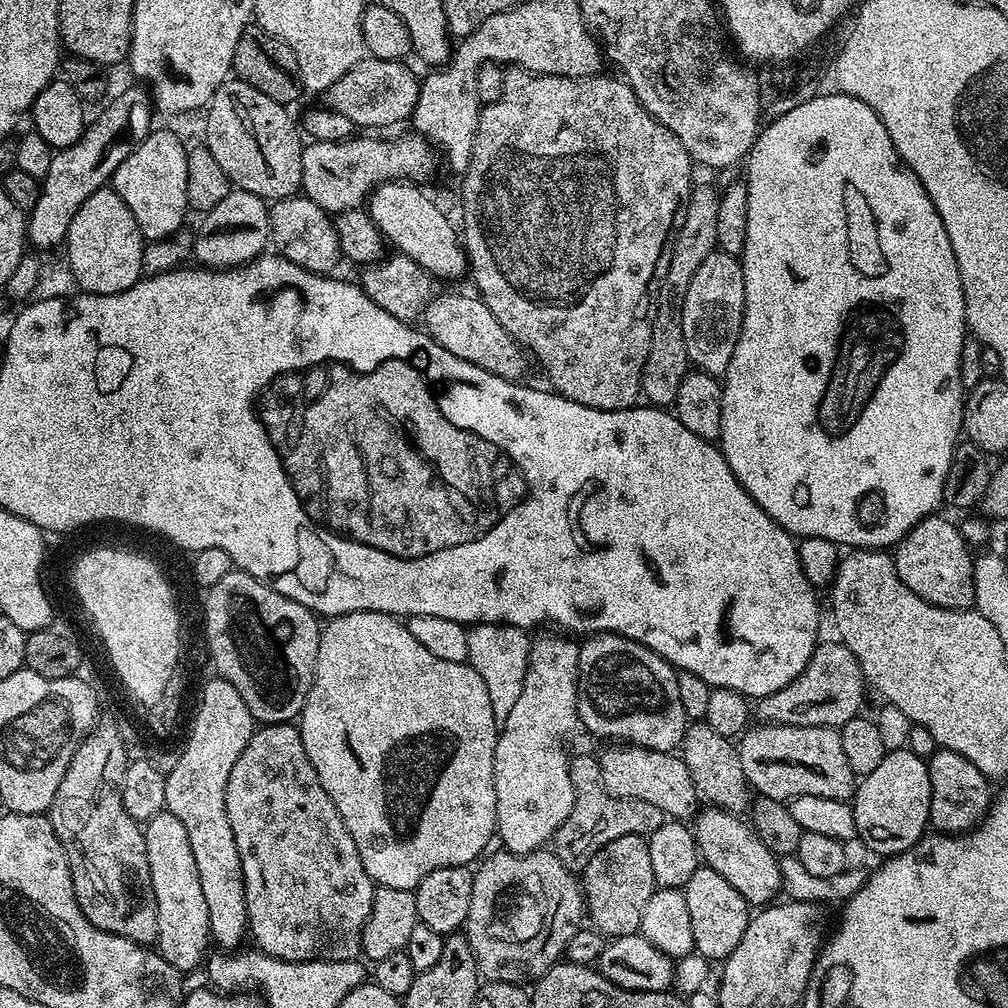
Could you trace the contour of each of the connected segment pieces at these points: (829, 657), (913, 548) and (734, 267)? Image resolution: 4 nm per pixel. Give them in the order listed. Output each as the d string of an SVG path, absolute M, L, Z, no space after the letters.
M831 638L817 643L810 662L794 682L782 686L769 696L759 697L754 704L757 721L766 724L785 724L786 726L814 726L815 728L839 729L846 722L861 715L864 704L866 681L858 666L858 658L839 639Z
M941 514L919 520L895 545L894 559L898 578L928 604L943 608L972 608L975 605L973 553L959 527Z
M719 250L711 252L706 262L698 266L694 278L690 278L690 286L682 302L680 329L682 338L686 338L686 354L693 369L723 377L738 342L745 302L746 290L739 259Z

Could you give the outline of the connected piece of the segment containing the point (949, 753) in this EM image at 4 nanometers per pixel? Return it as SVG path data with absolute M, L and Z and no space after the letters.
M940 746L936 753L926 762L930 774L930 814L931 827L940 834L963 834L971 832L988 814L994 799L988 793L990 781L974 766L974 762L966 762L962 754L954 754L954 750Z

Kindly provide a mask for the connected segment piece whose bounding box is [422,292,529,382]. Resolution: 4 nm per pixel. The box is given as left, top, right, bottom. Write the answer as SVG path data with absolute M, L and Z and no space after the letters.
M448 292L445 296L443 294L433 296L422 313L423 327L432 339L438 341L446 350L450 350L450 354L498 378L523 381L529 360L525 349L513 340L511 334L502 326L502 322L498 322L498 318L490 314L490 310L479 295L471 295L459 296L456 292Z

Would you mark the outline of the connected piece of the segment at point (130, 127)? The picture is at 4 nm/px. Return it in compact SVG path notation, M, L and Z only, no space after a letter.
M142 86L136 87L140 88L128 88L117 100L110 101L97 114L96 121L93 124L91 121L85 127L83 134L78 138L78 142L74 142L74 146L53 151L50 170L46 170L40 185L38 202L30 209L30 215L26 220L26 240L33 249L44 253L50 251L51 248L58 247L59 244L61 247L68 239L70 222L74 222L74 214L78 214L82 202L86 202L86 198L90 198L90 194L94 194L100 188L105 187L118 170L118 166L122 166L124 159L145 140L149 132L153 131L154 105L149 91Z

